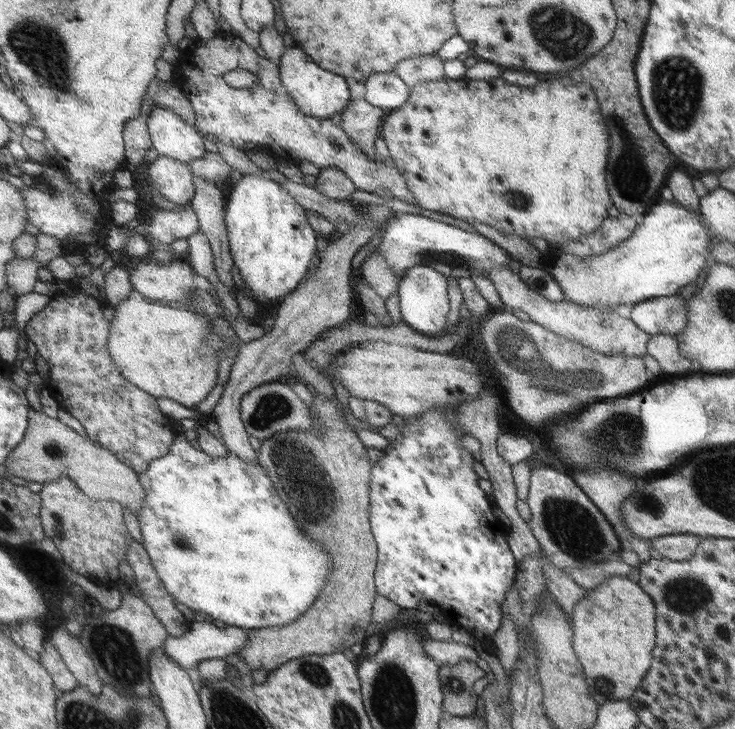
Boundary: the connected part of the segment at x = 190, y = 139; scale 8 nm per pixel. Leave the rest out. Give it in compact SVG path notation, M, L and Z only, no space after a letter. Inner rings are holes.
M156 106L148 116L147 126L159 156L190 163L206 154L198 132L175 112Z

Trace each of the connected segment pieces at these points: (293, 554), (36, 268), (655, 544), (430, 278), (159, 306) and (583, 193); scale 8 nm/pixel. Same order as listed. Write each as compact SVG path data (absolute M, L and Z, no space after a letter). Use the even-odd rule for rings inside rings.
M181 434L166 456L155 459L148 471L138 476L146 490L137 516L143 545L158 578L178 602L198 614L208 614L242 629L288 625L311 609L324 590L324 583L328 583L332 556L316 540L308 540L298 530L284 500L272 488L258 462L246 465L238 454L230 452L224 458L212 458L194 449Z
M16 257L8 263L9 290L12 294L30 294L40 282L39 272L42 265L34 259Z
M676 533L652 539L652 548L673 561L692 558L702 539L688 533Z
M422 264L410 268L399 281L398 298L400 298L403 324L407 324L426 337L438 337L444 334L448 316L448 282L443 273Z
M133 290L128 298L120 301L115 308L115 317L110 331L110 350L112 361L118 366L123 376L143 392L157 398L168 398L189 409L194 409L200 402L208 399L218 382L219 362L215 357L202 357L200 346L209 336L212 328L206 316L196 312L192 304L186 302L162 302L148 300L140 292Z
M566 74L543 76L530 88L508 84L502 76L489 80L472 80L466 77L454 80L444 76L437 81L422 81L413 86L404 106L386 117L381 132L391 154L390 160L394 161L392 166L398 168L407 178L408 190L421 208L459 218L469 224L482 222L498 232L516 234L527 241L531 238L544 238L551 246L562 246L568 240L578 240L592 234L609 217L608 208L612 206L612 200L608 196L607 166L612 136L606 123L594 90L584 82L571 80Z

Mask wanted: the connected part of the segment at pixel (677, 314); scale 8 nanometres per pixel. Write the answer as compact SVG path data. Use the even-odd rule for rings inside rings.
M658 297L638 302L632 306L630 319L639 328L654 335L676 338L688 326L688 310L685 298Z

